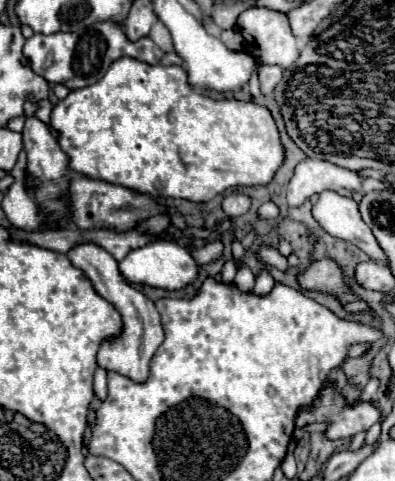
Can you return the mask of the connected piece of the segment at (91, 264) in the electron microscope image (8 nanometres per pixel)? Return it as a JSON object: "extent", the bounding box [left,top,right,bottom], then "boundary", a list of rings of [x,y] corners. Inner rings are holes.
{"extent":[66,242,164,384],"boundary":[[[82,242],[74,248],[70,248],[66,252],[66,256],[72,260],[72,264],[76,264],[76,268],[80,268],[90,282],[94,284],[94,290],[106,298],[110,304],[114,304],[114,308],[122,314],[124,320],[124,328],[122,334],[118,338],[114,338],[112,342],[104,342],[98,350],[98,366],[104,368],[106,372],[120,372],[122,376],[128,376],[130,380],[144,384],[150,376],[150,362],[152,356],[156,354],[156,348],[160,348],[160,344],[164,342],[164,328],[160,322],[160,314],[156,312],[156,306],[150,298],[146,298],[142,292],[138,292],[136,288],[132,288],[120,274],[118,270],[118,262],[98,244],[94,242]]]}

